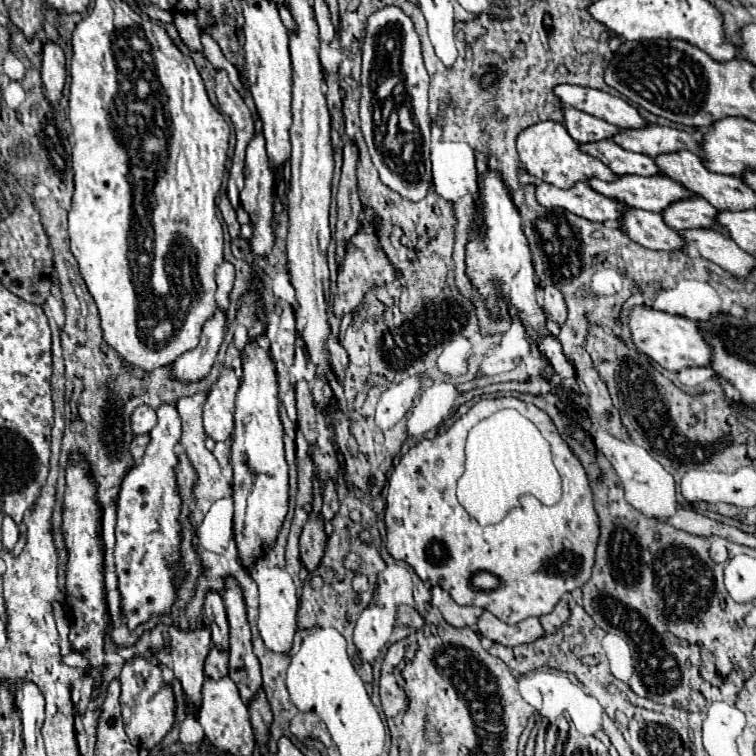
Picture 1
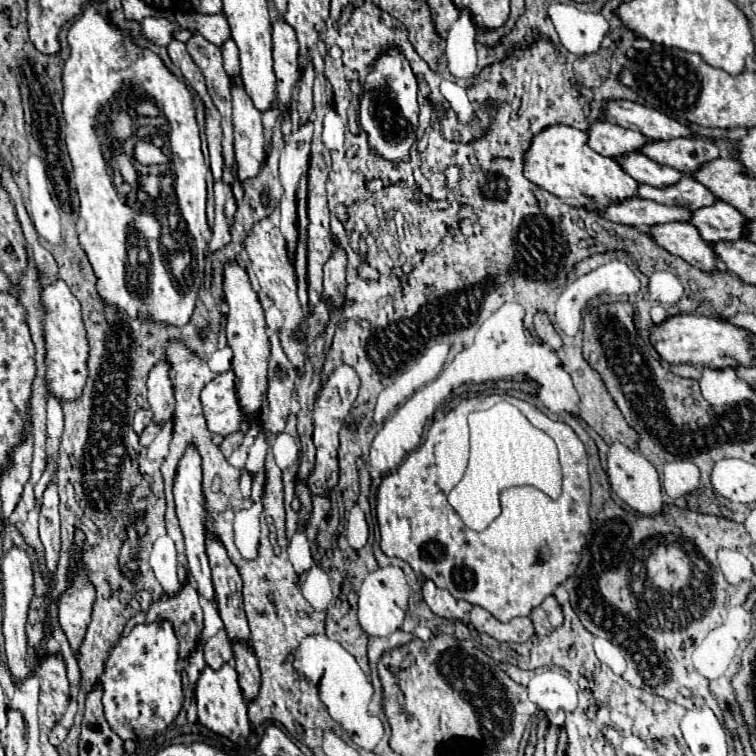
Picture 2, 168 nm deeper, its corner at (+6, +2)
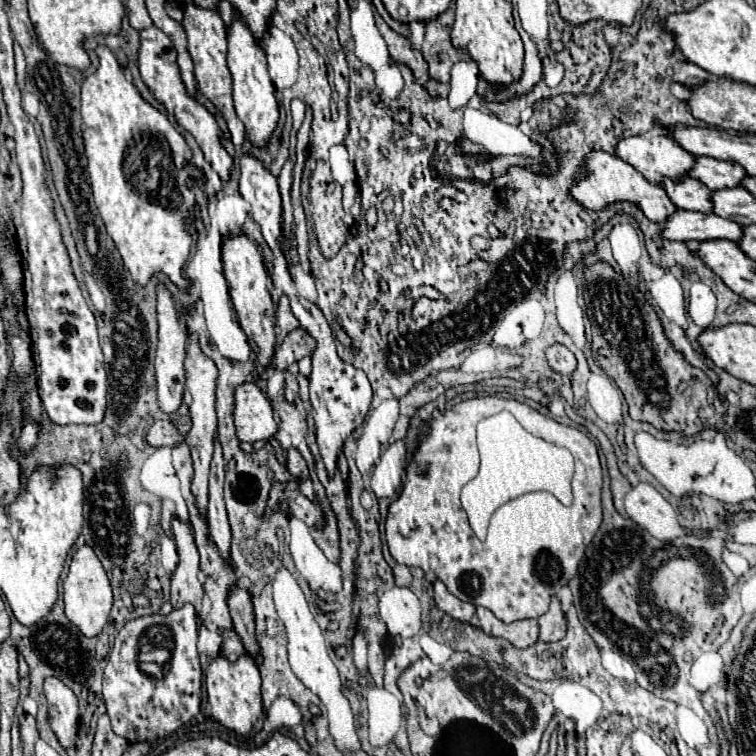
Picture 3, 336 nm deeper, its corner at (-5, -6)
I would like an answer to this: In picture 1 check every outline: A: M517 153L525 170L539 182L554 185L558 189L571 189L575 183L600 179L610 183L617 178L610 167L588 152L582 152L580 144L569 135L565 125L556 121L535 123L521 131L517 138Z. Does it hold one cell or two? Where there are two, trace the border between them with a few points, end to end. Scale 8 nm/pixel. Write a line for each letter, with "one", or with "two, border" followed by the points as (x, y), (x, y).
A: one

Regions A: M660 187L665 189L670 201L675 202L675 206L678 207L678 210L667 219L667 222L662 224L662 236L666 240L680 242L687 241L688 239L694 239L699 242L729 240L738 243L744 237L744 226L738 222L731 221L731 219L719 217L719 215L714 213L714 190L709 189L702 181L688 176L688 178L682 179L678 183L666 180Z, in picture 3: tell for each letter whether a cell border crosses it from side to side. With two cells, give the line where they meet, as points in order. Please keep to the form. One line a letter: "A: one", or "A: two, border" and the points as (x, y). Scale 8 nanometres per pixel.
A: two, border (678, 209), (685, 208), (701, 212), (713, 212)

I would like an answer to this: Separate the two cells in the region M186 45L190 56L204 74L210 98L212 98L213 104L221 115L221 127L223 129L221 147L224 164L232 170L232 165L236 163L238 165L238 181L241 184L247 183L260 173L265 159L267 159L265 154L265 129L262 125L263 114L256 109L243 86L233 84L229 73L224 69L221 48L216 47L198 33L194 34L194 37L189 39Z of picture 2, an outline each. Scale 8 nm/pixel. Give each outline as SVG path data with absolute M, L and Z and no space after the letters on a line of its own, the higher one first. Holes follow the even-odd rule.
M194 34L186 43L188 52L206 78L206 87L212 102L221 115L223 138L221 142L224 164L232 170L235 163L234 124L232 106L232 79L224 69L221 48L204 37Z
M232 84L235 163L241 184L260 173L265 159L265 138L262 113L256 109L243 86Z

